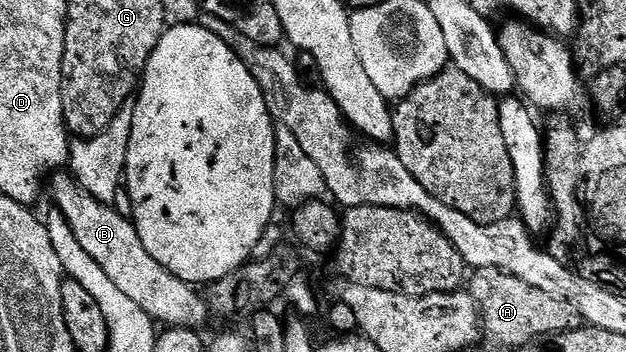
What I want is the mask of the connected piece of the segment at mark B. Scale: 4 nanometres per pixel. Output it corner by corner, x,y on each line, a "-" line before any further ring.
58,172
49,179
48,194
54,197
57,213
66,218
72,228
76,242
100,268
104,268
108,280
125,292
139,308
144,308
155,323
166,328
202,328
208,315
206,299
190,283
172,276
144,248
144,240
140,240
138,229
133,221
126,218
113,205
96,200
85,188
74,179
69,172

